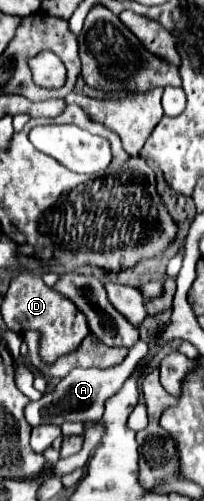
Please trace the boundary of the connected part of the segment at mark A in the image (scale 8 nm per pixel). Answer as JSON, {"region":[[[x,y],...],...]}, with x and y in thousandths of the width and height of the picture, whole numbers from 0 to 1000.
{"region":[[[681,679],[632,697],[627,709],[583,731],[525,735],[525,739],[495,739],[495,735],[368,735],[368,739],[348,739],[299,758],[299,766],[270,770],[270,778],[250,786],[221,786],[191,802],[142,802],[142,810],[123,818],[132,842],[152,842],[152,850],[191,850],[191,846],[299,850],[309,842],[456,846],[456,842],[495,838],[505,818],[515,818],[515,802],[593,778],[608,762],[721,701],[721,683]]]}

